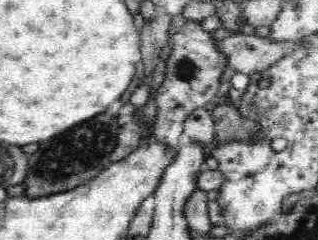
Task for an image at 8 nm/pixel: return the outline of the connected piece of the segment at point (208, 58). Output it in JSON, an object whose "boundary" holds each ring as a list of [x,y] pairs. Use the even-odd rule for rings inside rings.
{"boundary":[[[186,22],[187,26],[181,28],[175,36],[173,36],[173,52],[166,60],[165,82],[156,91],[156,103],[158,104],[157,116],[153,124],[153,140],[162,141],[169,148],[179,149],[179,138],[183,134],[184,120],[197,107],[204,107],[208,102],[213,100],[219,88],[222,74],[226,67],[226,53],[221,48],[216,47],[216,42],[209,36],[209,32],[201,30],[198,22]]]}

